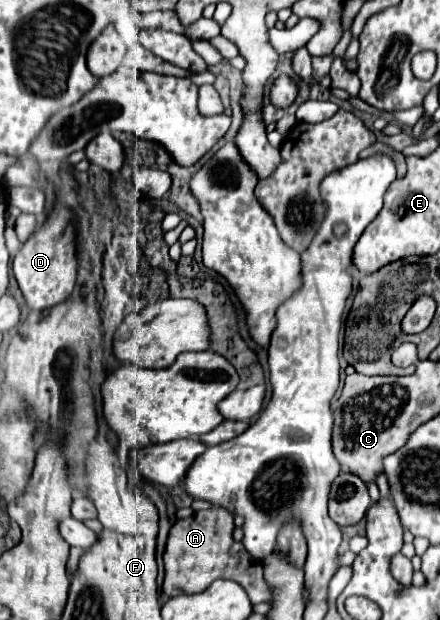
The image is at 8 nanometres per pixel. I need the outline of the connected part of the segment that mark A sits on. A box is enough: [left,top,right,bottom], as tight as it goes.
[162,506,274,604]

